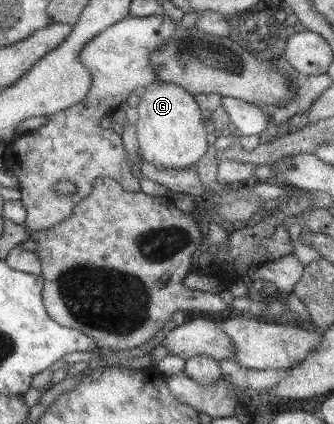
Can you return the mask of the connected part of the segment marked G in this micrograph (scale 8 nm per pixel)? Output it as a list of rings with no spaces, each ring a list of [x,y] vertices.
[[[174,84],[150,85],[138,92],[138,120],[134,130],[138,153],[143,161],[154,168],[186,168],[194,165],[211,141],[201,122],[200,108],[194,96]]]

